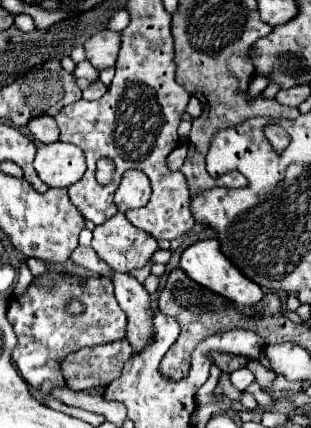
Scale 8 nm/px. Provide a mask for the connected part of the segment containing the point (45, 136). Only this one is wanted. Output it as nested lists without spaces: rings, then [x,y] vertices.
[[[47,114],[43,116],[35,116],[27,122],[27,130],[39,140],[39,142],[57,142],[59,140],[59,128],[55,124],[53,118],[49,118]]]

